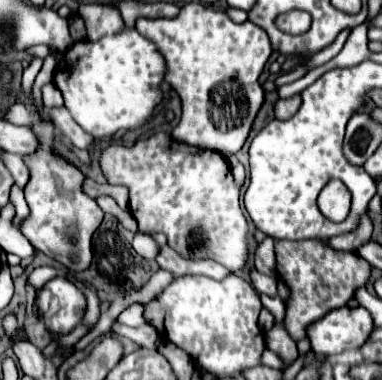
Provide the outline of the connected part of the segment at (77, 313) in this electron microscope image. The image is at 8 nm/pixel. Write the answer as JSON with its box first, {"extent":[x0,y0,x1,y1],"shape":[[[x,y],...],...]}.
{"extent":[36,275,86,333],"shape":[[[60,275],[38,291],[36,307],[38,317],[52,333],[68,333],[82,321],[86,299],[74,283]]]}

